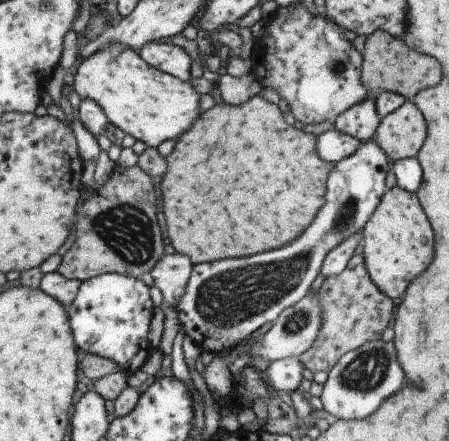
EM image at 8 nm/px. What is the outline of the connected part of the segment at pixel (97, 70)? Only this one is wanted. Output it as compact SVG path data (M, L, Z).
M119 43L115 47L103 47L97 55L91 55L81 60L76 66L75 82L71 88L79 95L95 101L105 113L109 122L120 128L135 140L145 143L148 148L157 148L161 143L179 139L181 133L185 133L197 119L200 113L200 94L189 81L183 81L179 77L147 65L139 57L138 51L131 51L131 47L121 47Z

